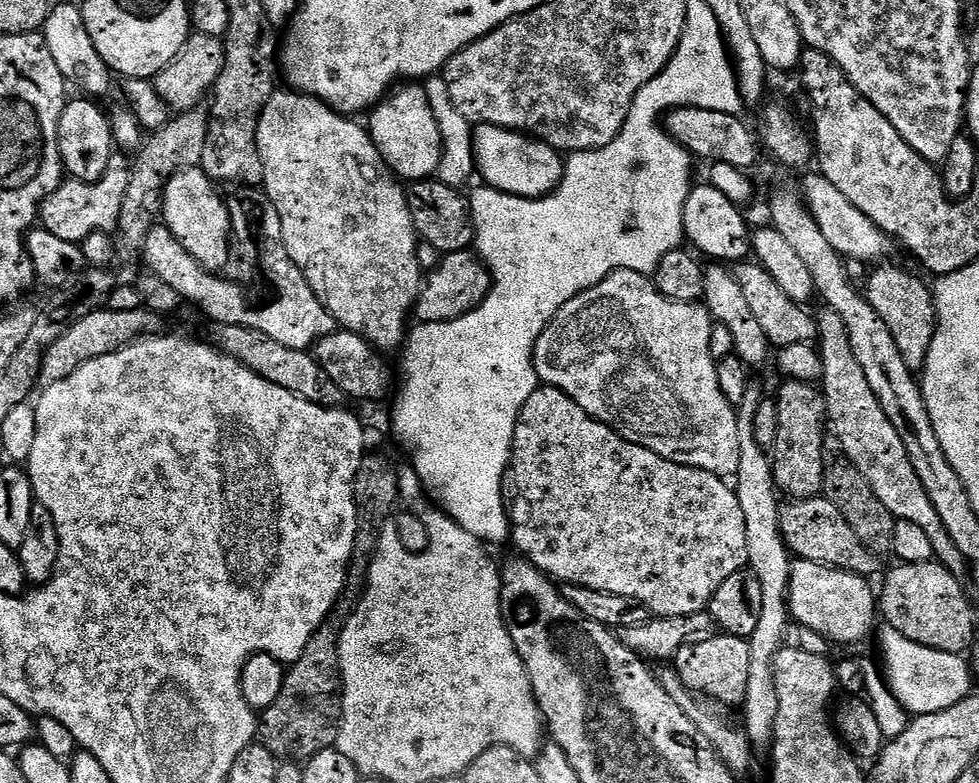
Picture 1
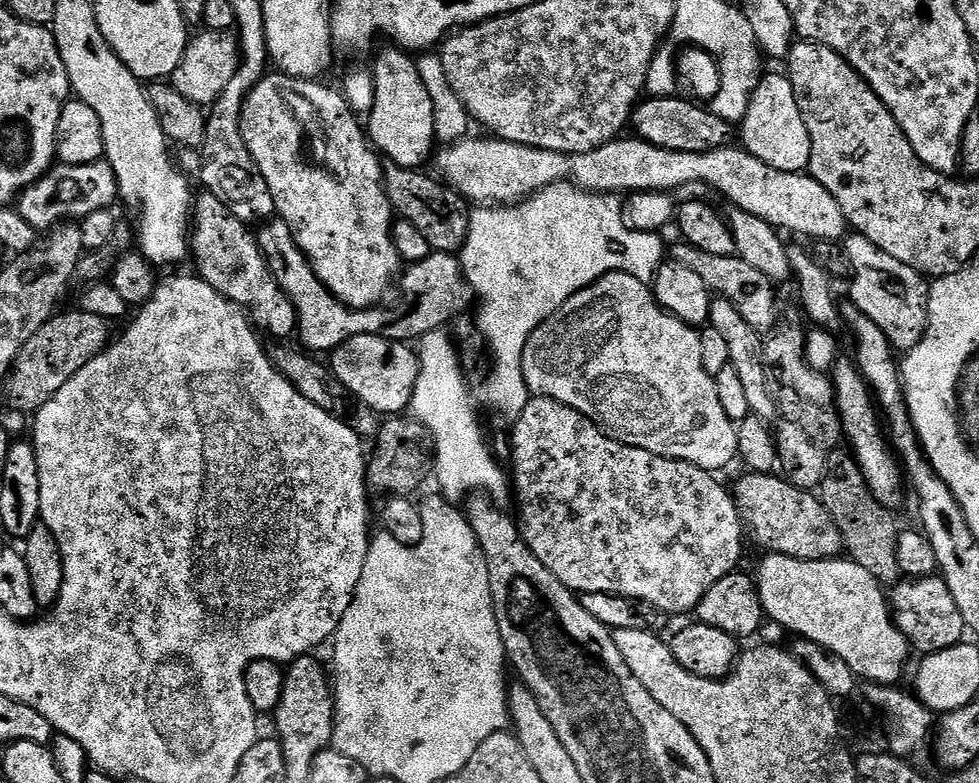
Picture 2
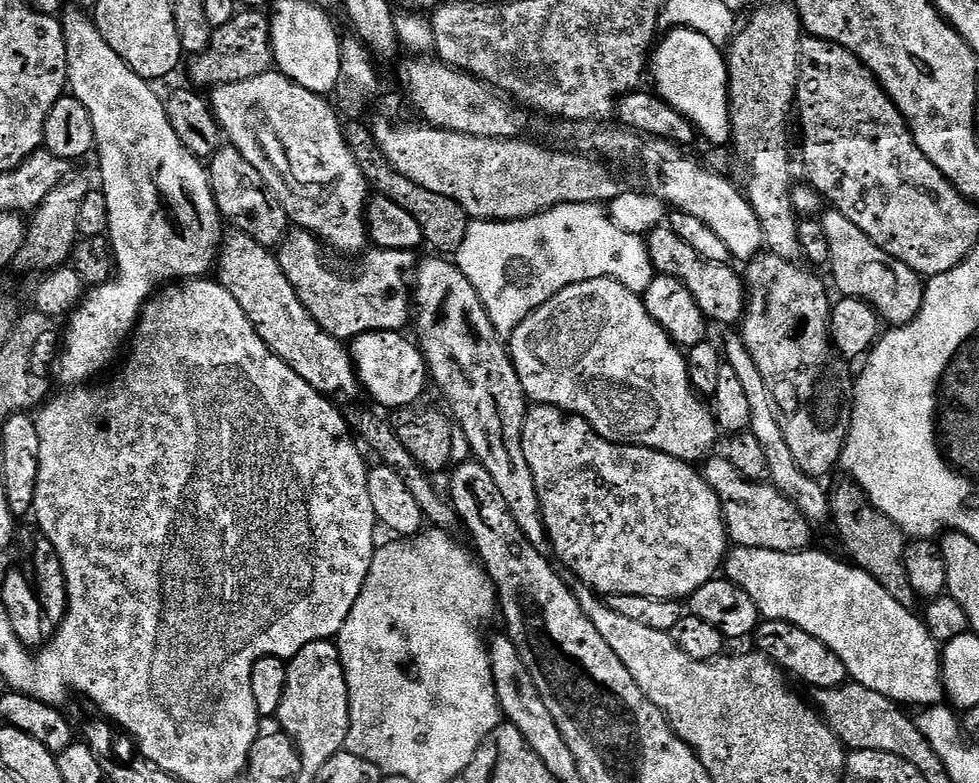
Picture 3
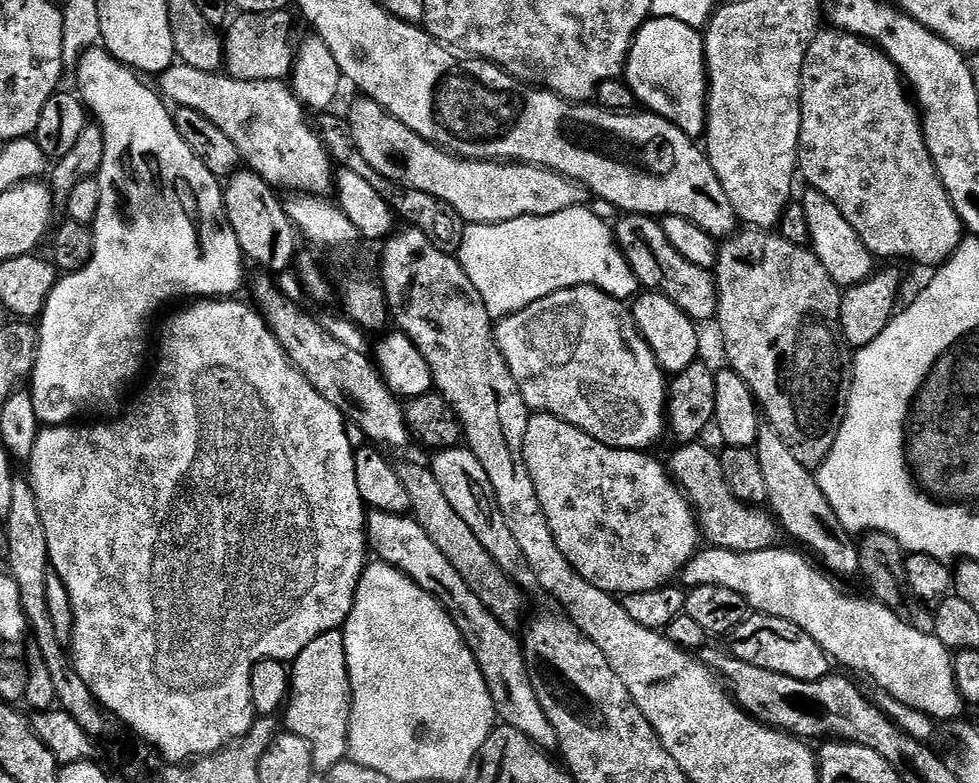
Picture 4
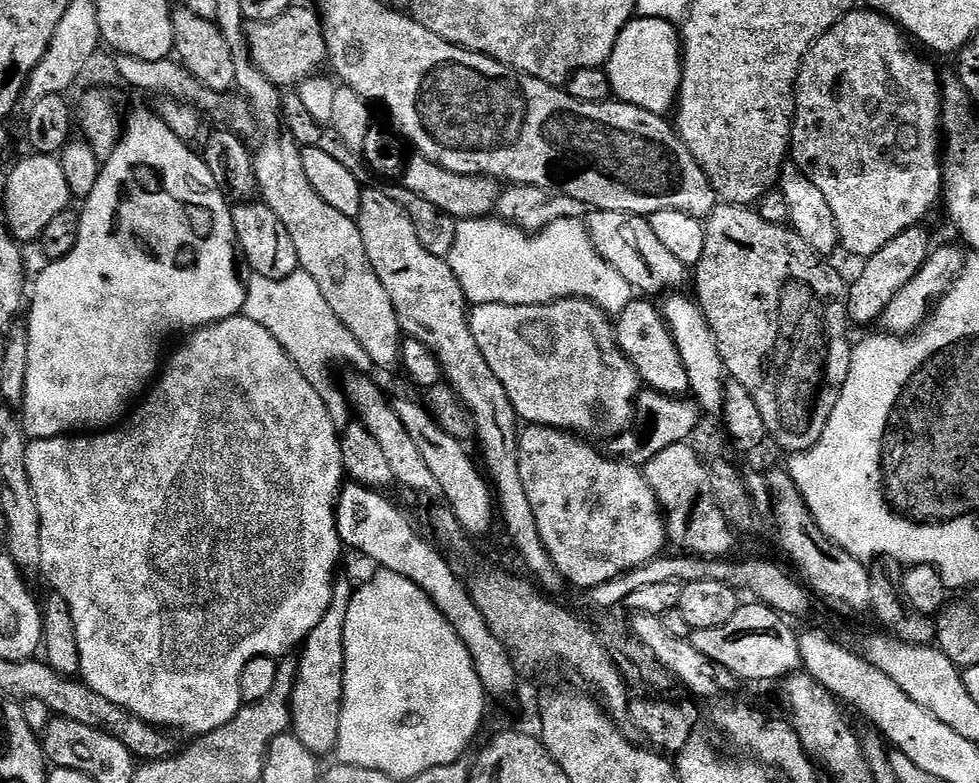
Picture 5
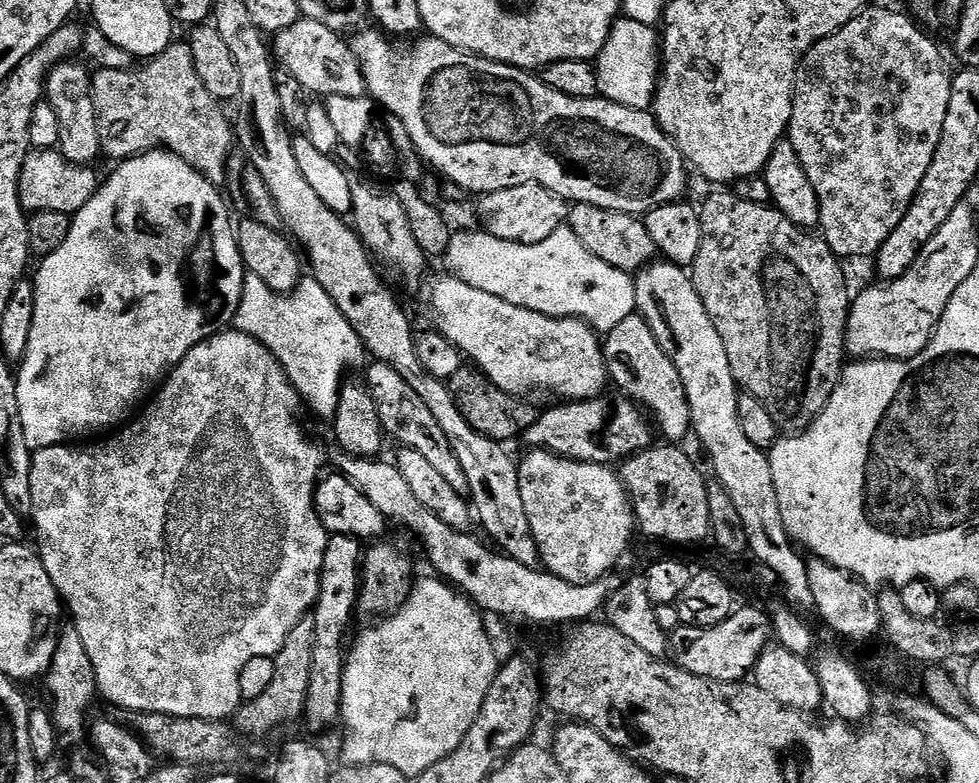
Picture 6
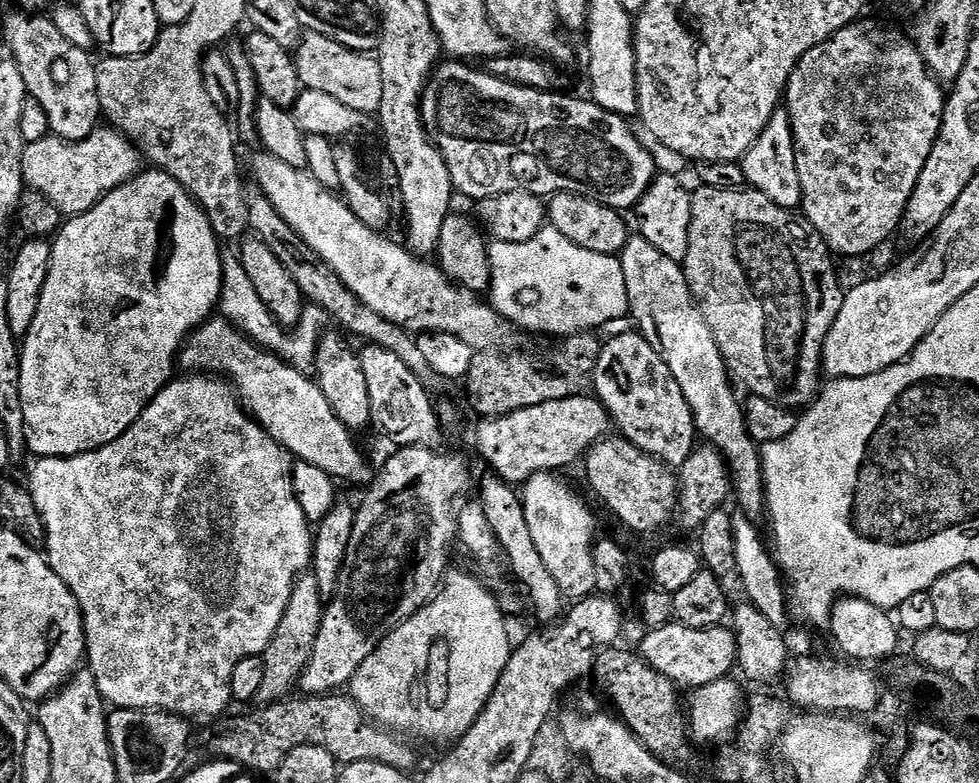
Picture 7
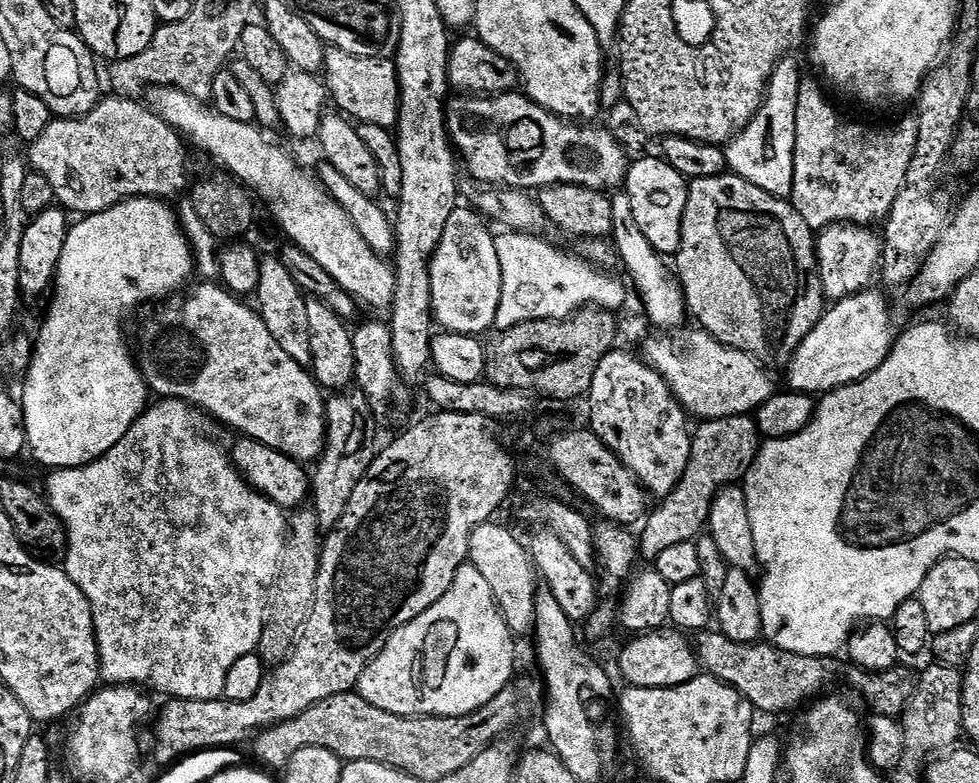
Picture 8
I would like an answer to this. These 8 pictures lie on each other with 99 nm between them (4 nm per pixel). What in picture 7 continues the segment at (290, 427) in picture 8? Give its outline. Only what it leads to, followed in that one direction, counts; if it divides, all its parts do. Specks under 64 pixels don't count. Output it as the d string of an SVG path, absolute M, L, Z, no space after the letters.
M223 318L205 320L184 341L178 364L188 374L227 374L251 415L299 463L326 470L326 474L336 482L345 480L348 484L361 486L372 483L374 468L364 461L359 446L352 441L355 440L353 433L338 422L338 414L330 410L330 402L326 402L326 394L322 394L315 379L292 368L275 353L265 351L231 321Z

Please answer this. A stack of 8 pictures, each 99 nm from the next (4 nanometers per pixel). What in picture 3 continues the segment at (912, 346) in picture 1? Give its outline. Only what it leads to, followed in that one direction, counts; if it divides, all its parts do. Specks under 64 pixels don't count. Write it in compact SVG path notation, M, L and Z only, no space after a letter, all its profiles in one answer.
M835 210L825 211L819 223L825 232L829 246L828 264L832 268L832 280L839 295L854 300L865 300L873 313L888 323L888 326L908 324L922 310L924 285L919 272L915 272L906 262L898 262L886 250L882 250L862 230L854 226L846 216Z

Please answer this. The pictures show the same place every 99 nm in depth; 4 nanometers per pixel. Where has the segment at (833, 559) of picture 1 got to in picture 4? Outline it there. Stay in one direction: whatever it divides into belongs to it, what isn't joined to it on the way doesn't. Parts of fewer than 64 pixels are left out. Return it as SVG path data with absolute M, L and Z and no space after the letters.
M693 442L691 444L680 444L677 452L672 457L667 457L666 467L672 473L672 479L680 491L688 497L693 508L696 509L696 518L700 522L700 531L703 539L707 541L713 548L721 548L722 550L734 550L735 552L757 552L758 550L766 550L767 548L777 547L781 543L782 529L776 523L776 517L771 511L765 510L760 506L744 504L730 490L730 486L726 482L726 474L722 472L722 462L719 455L704 445L704 442Z

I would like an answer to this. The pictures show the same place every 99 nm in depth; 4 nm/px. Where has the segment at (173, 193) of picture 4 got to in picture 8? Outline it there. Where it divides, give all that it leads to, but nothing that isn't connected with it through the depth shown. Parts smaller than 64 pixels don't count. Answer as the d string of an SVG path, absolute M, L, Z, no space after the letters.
M135 196L133 200L124 200L120 204L114 205L101 212L95 212L92 216L83 218L71 225L66 238L66 246L62 246L62 258L56 267L56 278L54 281L54 291L51 293L52 305L48 308L48 317L44 320L44 325L40 328L40 337L35 337L32 361L28 364L28 370L23 377L24 396L22 395L22 407L24 410L24 435L26 437L26 448L32 456L47 470L58 468L81 468L90 462L94 462L102 454L114 450L122 438L134 426L134 422L149 407L150 389L144 382L144 375L140 372L140 365L134 359L134 352L128 349L128 340L124 337L124 323L132 316L135 308L143 306L147 300L160 302L173 294L179 293L180 288L192 276L192 248L188 245L188 240L184 237L184 232L180 229L180 224L176 221L176 216L172 213L171 203L155 196Z

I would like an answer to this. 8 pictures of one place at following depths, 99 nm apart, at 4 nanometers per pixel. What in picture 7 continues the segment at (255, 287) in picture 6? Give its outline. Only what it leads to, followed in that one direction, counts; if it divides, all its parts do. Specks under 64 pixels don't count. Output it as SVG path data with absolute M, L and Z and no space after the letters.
M225 241L221 247L221 260L223 262L223 288L220 295L219 311L223 319L231 321L240 331L252 339L265 351L275 353L281 360L286 361L299 372L309 373L315 369L317 346L320 337L324 334L330 322L328 312L317 305L307 305L299 323L293 329L285 329L278 323L268 306L258 295L253 282L242 268L240 258L241 243L239 241Z

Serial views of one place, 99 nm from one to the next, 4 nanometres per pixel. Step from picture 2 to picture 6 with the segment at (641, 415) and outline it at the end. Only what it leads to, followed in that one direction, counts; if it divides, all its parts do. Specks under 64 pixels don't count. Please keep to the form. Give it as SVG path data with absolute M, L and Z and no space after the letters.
M443 275L433 282L428 292L435 331L444 335L467 359L469 356L473 360L469 361L502 391L517 398L531 397L531 392L549 392L560 402L592 400L605 391L604 384L607 385L609 379L604 368L602 340L596 329L584 320L575 320L573 316L557 318L538 314L502 298L494 298L494 294L486 294L486 290L474 290L474 286L462 282L457 276Z

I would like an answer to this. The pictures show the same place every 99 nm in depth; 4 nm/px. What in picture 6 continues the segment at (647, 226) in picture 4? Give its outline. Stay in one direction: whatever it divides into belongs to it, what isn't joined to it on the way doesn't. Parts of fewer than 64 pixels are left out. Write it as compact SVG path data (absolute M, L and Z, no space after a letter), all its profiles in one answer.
M572 204L568 210L566 227L576 235L578 242L582 242L582 246L586 246L586 250L590 250L590 254L594 254L594 258L602 258L602 262L623 272L635 274L657 259L656 247L643 219L631 212L602 210L589 204Z

